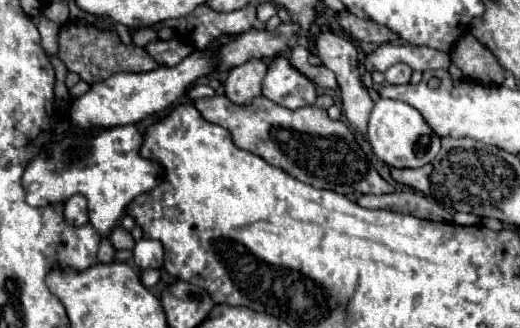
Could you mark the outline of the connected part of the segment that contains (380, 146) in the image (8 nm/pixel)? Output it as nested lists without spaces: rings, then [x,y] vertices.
[[[379,98],[371,110],[367,138],[375,156],[393,168],[425,166],[437,156],[441,148],[439,136],[427,126],[423,116],[413,106],[399,100],[385,100],[385,98]]]

